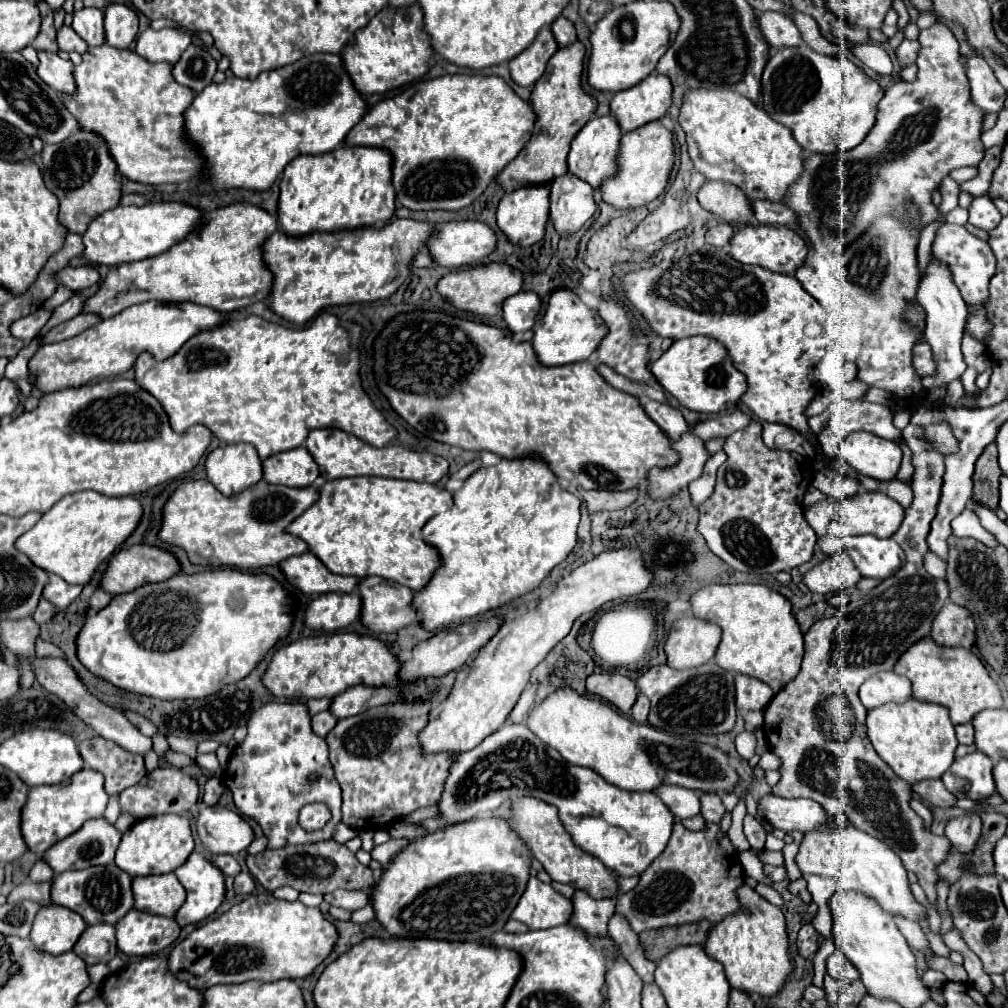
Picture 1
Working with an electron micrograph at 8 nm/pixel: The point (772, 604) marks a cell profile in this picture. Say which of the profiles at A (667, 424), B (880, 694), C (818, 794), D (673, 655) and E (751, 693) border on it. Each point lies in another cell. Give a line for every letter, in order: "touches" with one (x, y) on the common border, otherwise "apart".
A: apart
B: apart
C: touches (800, 666)
D: touches (715, 625)
E: touches (757, 679)

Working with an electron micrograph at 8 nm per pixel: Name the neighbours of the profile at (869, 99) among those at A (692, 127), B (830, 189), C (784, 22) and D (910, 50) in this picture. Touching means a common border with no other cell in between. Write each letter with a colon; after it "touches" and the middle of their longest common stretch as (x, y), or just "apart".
A: touches (787, 127)
B: touches (861, 140)
C: touches (792, 45)
D: apart

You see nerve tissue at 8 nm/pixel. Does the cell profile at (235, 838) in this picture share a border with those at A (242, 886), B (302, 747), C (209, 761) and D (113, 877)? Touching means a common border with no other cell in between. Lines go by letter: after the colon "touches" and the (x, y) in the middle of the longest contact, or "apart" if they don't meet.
A: apart
B: touches (240, 812)
C: apart
D: apart

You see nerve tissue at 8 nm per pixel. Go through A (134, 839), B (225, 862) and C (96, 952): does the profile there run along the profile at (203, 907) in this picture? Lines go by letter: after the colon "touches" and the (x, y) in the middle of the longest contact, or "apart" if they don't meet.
A: touches (184, 861)
B: touches (214, 865)
C: apart

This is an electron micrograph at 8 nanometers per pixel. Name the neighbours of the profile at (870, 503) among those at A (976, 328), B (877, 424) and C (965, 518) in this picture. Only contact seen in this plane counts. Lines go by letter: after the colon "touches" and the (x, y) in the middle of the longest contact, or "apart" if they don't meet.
A: apart
B: apart
C: apart

